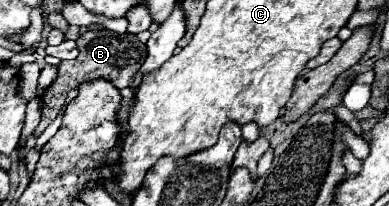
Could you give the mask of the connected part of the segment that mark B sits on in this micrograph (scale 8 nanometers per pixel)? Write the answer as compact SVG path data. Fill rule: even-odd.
M94 28L94 30L84 32L76 40L76 44L78 44L80 54L74 60L62 60L60 62L56 82L42 96L42 120L40 120L40 124L38 124L36 132L34 132L36 136L40 136L48 128L48 124L58 116L60 108L66 106L66 94L72 88L80 86L82 82L92 82L92 80L104 78L104 80L112 82L118 90L122 90L122 88L126 88L130 84L130 80L134 78L134 74L140 70L140 66L144 64L144 60L148 56L146 44L142 44L138 40L138 36L130 34L130 32L116 34L116 32L110 32L106 28Z

